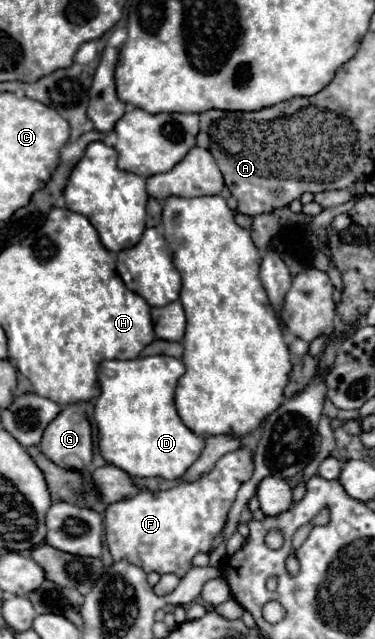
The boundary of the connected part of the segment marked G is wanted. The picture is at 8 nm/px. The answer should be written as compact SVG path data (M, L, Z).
M74 403L62 407L58 417L48 423L38 447L50 461L54 461L62 469L76 469L76 471L88 469L92 463L92 427L82 405Z

